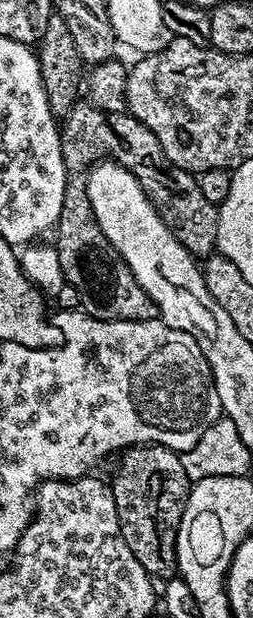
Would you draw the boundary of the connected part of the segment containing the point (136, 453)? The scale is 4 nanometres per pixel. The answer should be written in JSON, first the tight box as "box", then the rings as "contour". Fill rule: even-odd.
{"box":[110,445,191,579],"contour":[[[134,445],[125,449],[120,457],[120,466],[115,471],[113,481],[111,480],[110,489],[115,499],[116,514],[119,515],[120,533],[123,535],[124,543],[150,576],[157,579],[171,575],[173,577],[177,565],[176,537],[191,486],[181,456],[176,450],[162,445]]]}

